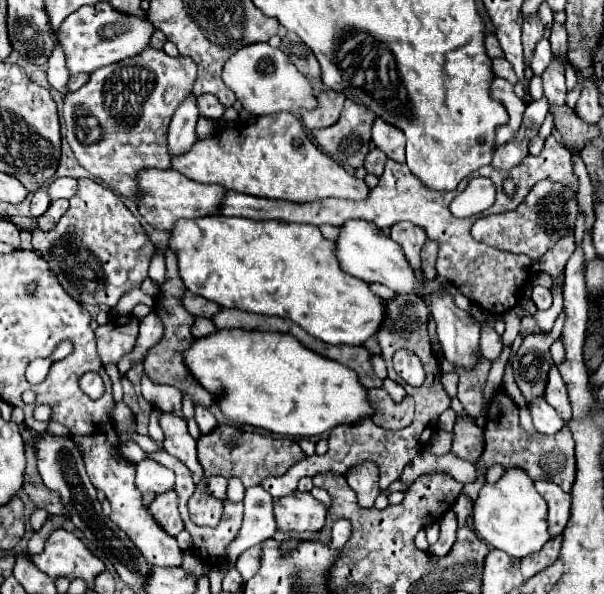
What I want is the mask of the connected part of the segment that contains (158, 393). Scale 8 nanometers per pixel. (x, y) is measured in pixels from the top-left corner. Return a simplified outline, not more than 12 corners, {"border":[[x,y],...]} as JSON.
{"border":[[142,376],[144,398],[164,412],[182,408],[176,386],[156,386]]}

